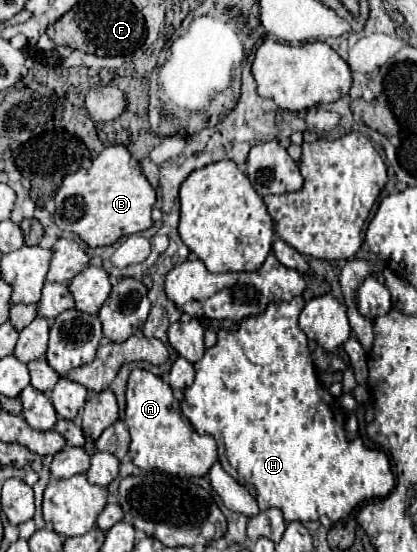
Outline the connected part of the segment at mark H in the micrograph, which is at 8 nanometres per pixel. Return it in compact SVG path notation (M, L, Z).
M301 296L291 302L269 302L263 314L245 318L235 332L221 328L217 344L195 362L195 380L183 392L181 410L199 434L215 438L223 470L253 492L261 510L279 508L287 522L309 522L323 514L331 520L341 520L361 502L385 496L393 488L393 472L389 458L381 450L365 448L361 438L355 442L345 438L335 402L329 400L327 404L323 398L327 390L317 378L307 336L297 326L303 306Z

